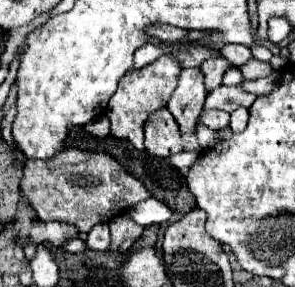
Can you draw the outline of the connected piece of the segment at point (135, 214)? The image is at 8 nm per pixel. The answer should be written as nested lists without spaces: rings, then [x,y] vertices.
[[[148,198],[144,202],[138,202],[136,206],[132,206],[128,210],[128,214],[144,227],[152,224],[162,224],[162,222],[170,220],[170,216],[172,216],[170,208],[166,204],[162,204],[160,200],[156,200],[156,198]]]

